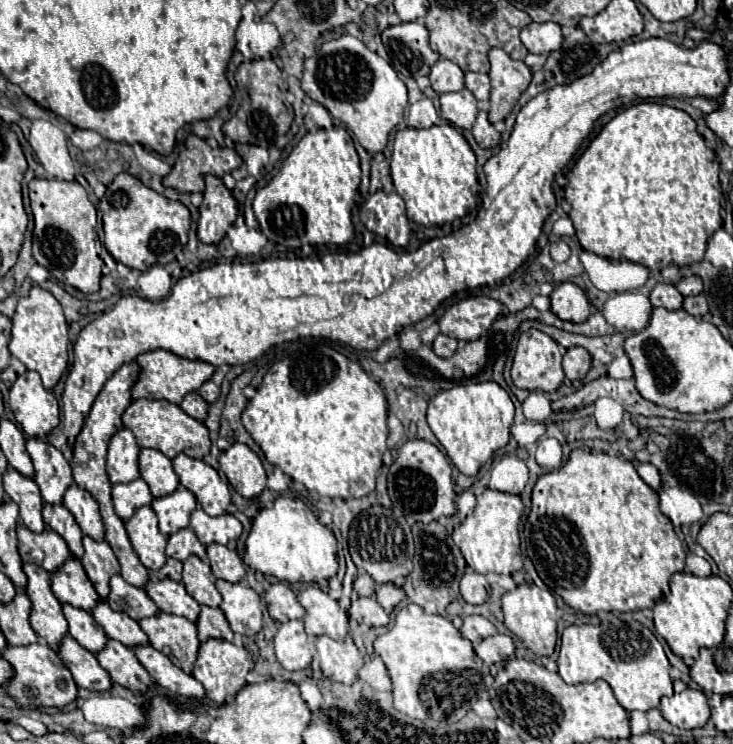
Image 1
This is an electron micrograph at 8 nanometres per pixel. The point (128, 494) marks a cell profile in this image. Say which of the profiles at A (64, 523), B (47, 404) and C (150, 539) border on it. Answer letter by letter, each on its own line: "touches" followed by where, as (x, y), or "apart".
A: apart
B: apart
C: touches (136, 510)

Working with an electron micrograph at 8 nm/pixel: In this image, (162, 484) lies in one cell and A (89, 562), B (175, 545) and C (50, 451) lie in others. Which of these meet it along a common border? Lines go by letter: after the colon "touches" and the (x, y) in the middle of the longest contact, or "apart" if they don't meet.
A: apart
B: apart
C: apart

